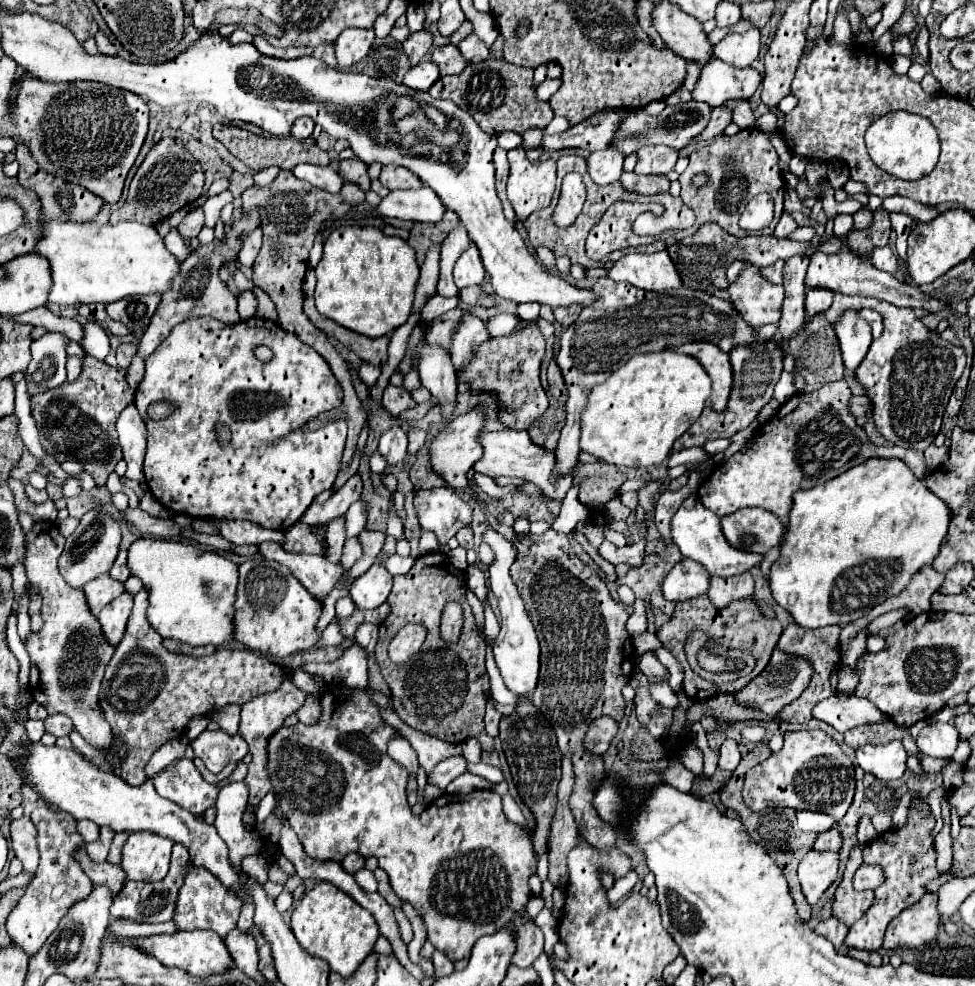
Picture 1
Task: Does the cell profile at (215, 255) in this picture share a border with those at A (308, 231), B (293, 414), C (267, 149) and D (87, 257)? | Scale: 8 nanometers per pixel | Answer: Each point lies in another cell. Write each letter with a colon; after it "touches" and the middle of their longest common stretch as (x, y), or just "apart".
A: touches (260, 211)
B: touches (192, 318)
C: apart
D: touches (172, 278)

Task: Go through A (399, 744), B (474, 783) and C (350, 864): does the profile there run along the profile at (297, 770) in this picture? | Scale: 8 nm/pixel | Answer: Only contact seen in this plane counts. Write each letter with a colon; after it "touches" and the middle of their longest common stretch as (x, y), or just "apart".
A: touches (393, 758)
B: touches (474, 790)
C: touches (353, 852)

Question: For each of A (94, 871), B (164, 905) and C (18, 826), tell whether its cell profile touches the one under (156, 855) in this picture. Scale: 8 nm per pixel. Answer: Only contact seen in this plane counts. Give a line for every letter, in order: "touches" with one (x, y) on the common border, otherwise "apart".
A: touches (123, 872)
B: touches (158, 880)
C: apart

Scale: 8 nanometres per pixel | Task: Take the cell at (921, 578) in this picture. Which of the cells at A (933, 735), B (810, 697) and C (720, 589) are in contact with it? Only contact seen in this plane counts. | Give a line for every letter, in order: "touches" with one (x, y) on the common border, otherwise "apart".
A: apart
B: touches (838, 639)
C: apart

